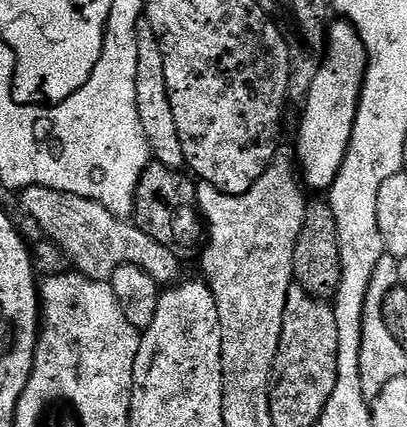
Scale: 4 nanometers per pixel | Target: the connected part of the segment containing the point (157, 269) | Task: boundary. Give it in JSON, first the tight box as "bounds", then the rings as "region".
{"bounds":[22,187,178,284],"region":[[[30,187],[23,190],[22,198],[23,213],[31,215],[36,224],[46,233],[51,242],[58,243],[66,251],[69,261],[74,262],[79,271],[87,276],[93,276],[98,280],[106,280],[111,277],[114,270],[121,266],[135,266],[142,269],[159,284],[170,284],[178,274],[178,258],[173,254],[167,243],[159,242],[153,233],[147,232],[141,225],[129,226],[131,223],[124,218],[117,218],[112,212],[108,212],[103,205],[90,201],[84,197],[72,196],[54,189],[44,187]]]}

